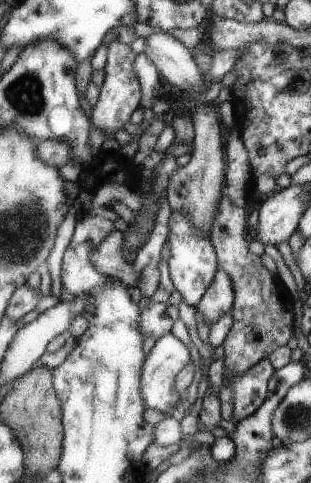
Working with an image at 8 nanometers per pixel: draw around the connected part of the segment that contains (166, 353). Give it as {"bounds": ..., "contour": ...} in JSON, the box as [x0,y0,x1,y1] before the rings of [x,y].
{"bounds":[141,332,189,415],"contour":[[[170,332],[154,341],[142,369],[141,394],[143,403],[146,403],[148,408],[169,415],[170,407],[180,399],[179,394],[174,390],[174,379],[189,361],[187,347]]]}

